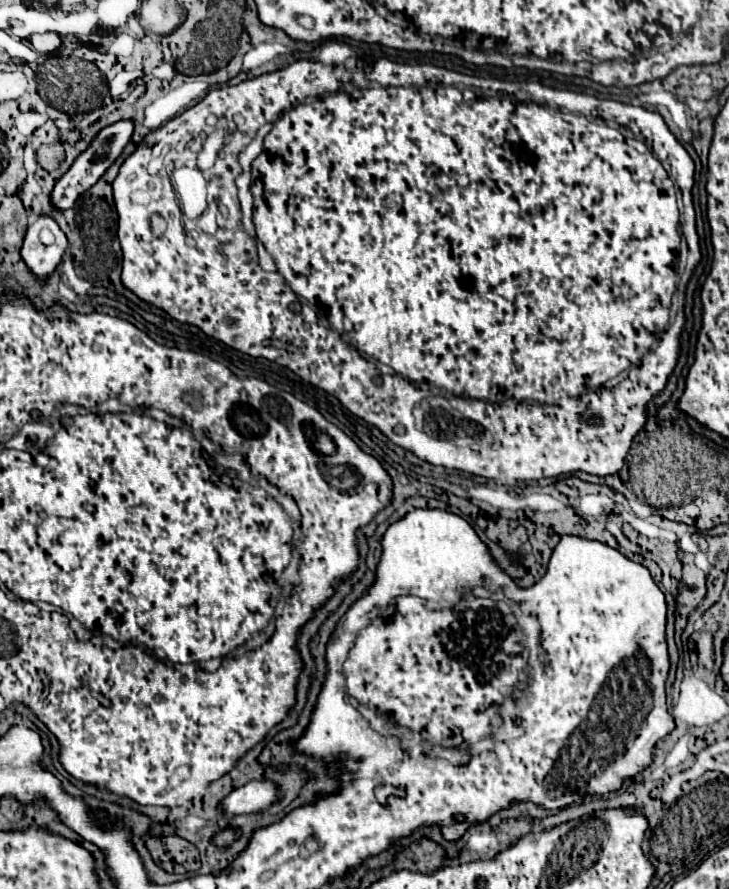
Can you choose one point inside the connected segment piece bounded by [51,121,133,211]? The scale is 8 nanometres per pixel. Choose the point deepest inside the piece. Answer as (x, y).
(107, 146)

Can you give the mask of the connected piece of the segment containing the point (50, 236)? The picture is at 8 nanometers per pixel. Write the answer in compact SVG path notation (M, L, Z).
M37 217L27 229L21 259L39 281L45 281L61 263L67 245L67 237L53 217Z

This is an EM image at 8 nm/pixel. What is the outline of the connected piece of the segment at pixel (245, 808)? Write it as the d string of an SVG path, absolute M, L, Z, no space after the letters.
M251 781L239 789L235 789L229 797L223 799L221 809L229 815L247 815L247 813L259 813L265 807L269 807L273 801L277 801L279 791L275 783L271 781Z

